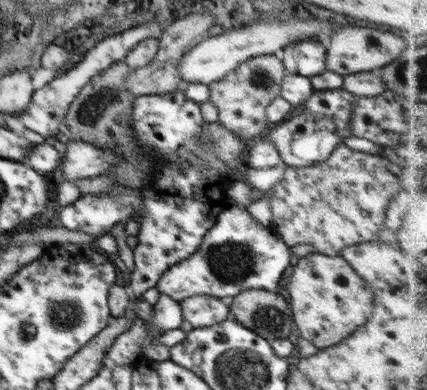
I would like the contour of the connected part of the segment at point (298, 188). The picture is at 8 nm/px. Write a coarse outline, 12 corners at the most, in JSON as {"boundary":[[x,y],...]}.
{"boundary":[[343,143],[286,167],[271,227],[289,247],[341,255],[385,235],[404,168]]}

